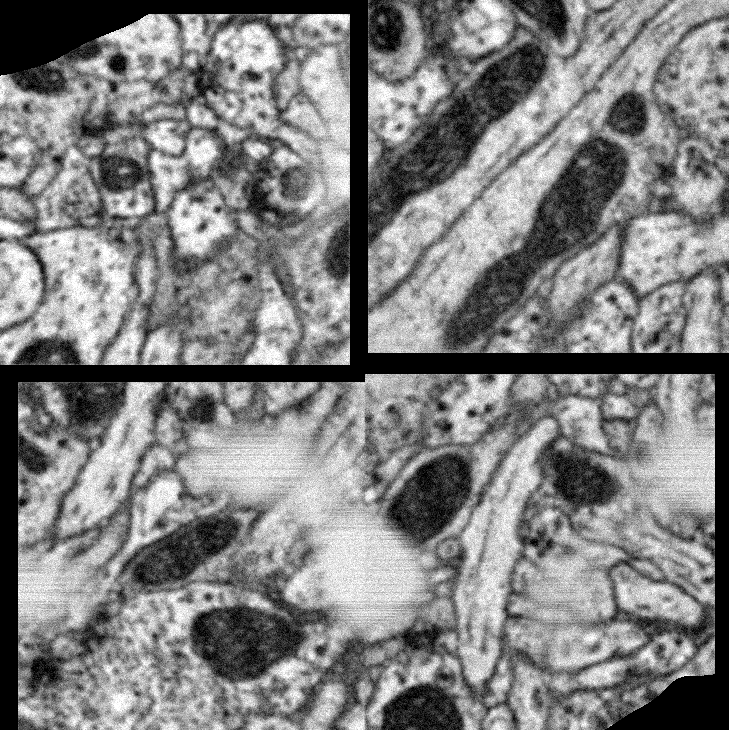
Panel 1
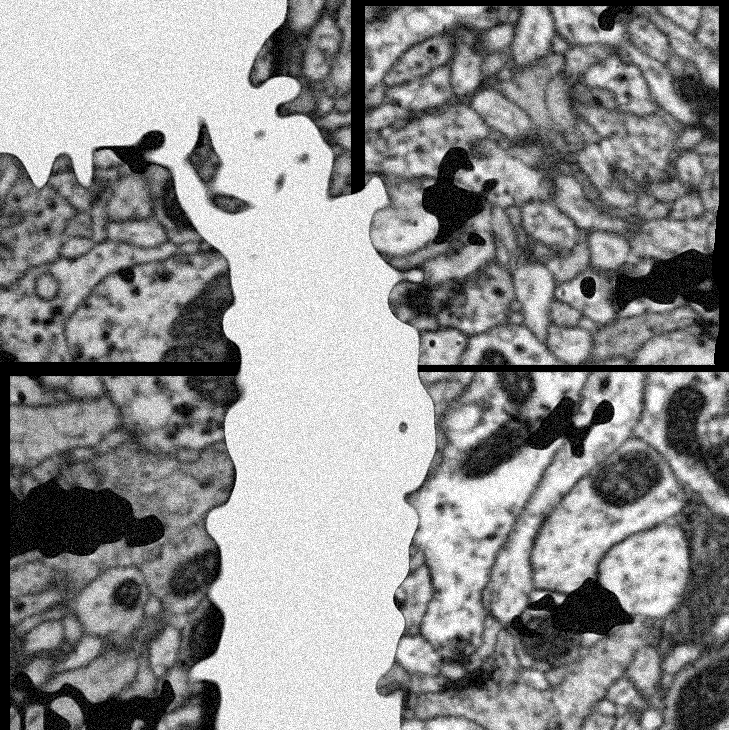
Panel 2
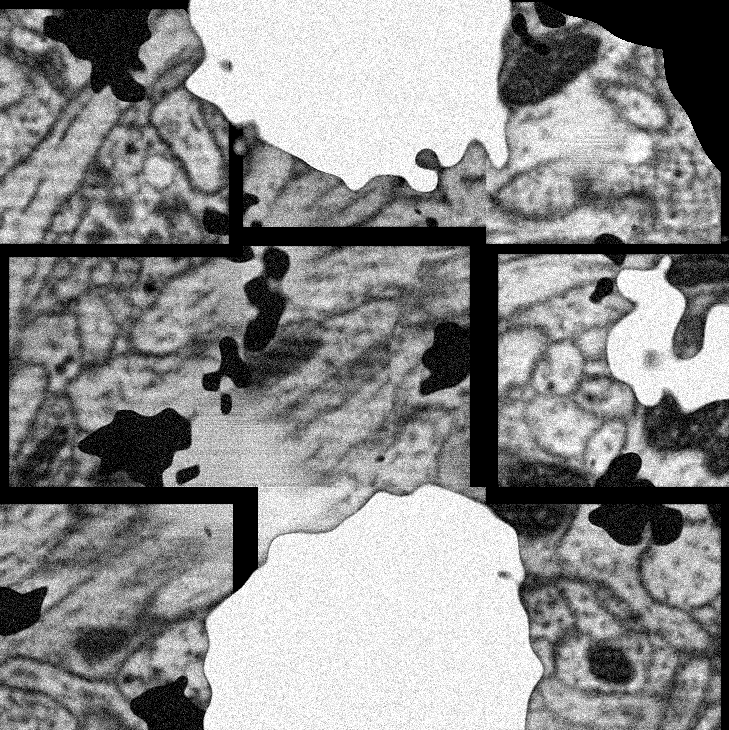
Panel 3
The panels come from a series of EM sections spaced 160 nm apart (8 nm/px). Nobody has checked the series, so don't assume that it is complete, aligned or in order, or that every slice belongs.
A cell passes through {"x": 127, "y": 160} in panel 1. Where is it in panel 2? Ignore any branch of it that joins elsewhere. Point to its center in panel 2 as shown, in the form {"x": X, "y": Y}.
{"x": 545, "y": 639}

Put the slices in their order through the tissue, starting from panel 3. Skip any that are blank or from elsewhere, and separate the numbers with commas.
3, 1, 2

